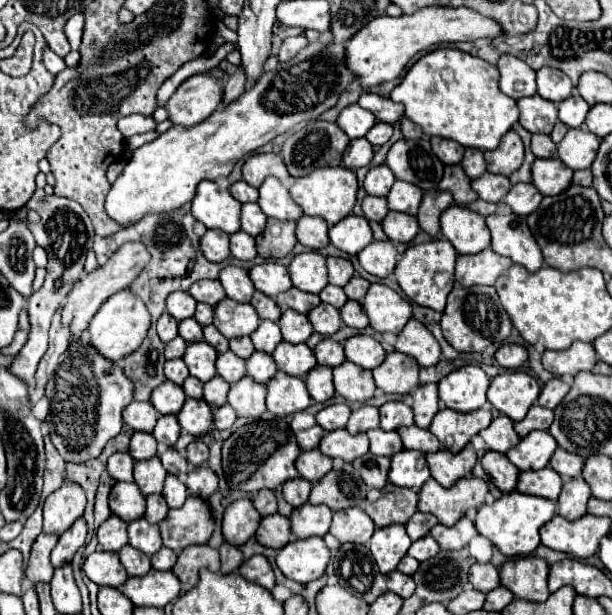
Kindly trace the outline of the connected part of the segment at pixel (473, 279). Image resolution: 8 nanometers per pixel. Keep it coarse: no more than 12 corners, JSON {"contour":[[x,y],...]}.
{"contour":[[485,248],[459,256],[455,280],[461,286],[493,286],[513,262]]}

